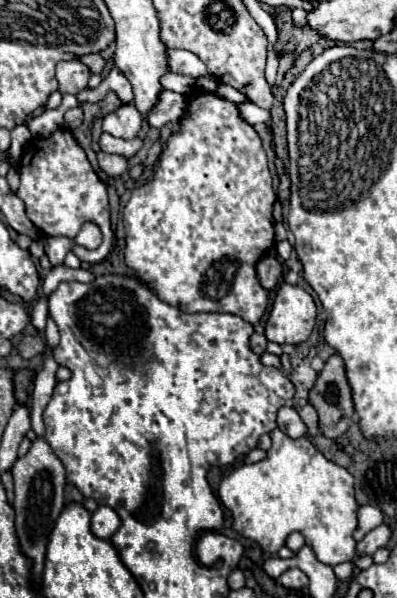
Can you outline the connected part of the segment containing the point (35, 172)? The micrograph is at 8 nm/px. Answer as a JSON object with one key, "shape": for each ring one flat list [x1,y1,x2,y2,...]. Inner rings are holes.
{"shape":[[59,129,49,139,31,145,31,149,19,161,19,173,21,173,21,185,17,189,17,195,23,199,27,217,33,221,33,225,41,229,45,235,75,237,83,223,87,221,95,223,103,233,101,245,93,251,75,245,73,253,81,261,91,265,103,261,113,243,107,189,105,183,101,183,101,179,93,171,85,151,79,147,71,131]]}

